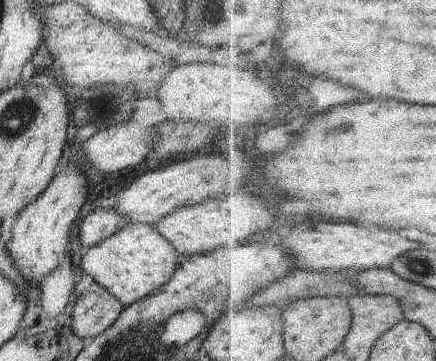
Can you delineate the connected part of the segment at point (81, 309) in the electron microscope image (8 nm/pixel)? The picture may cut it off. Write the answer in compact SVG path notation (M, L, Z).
M97 282L77 295L73 307L73 333L83 337L85 343L102 334L123 311L124 305Z

